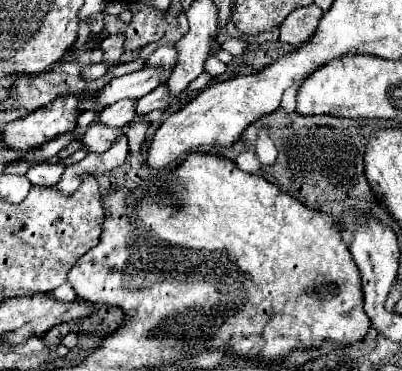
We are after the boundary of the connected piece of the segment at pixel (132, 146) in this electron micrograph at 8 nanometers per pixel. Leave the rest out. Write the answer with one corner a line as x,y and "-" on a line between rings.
135,121
135,123
129,125
129,131
127,131
127,137
129,137
129,153
133,153
133,155
141,153
143,143
145,143
145,137
147,137
147,129
149,129
149,125
145,121
143,123

